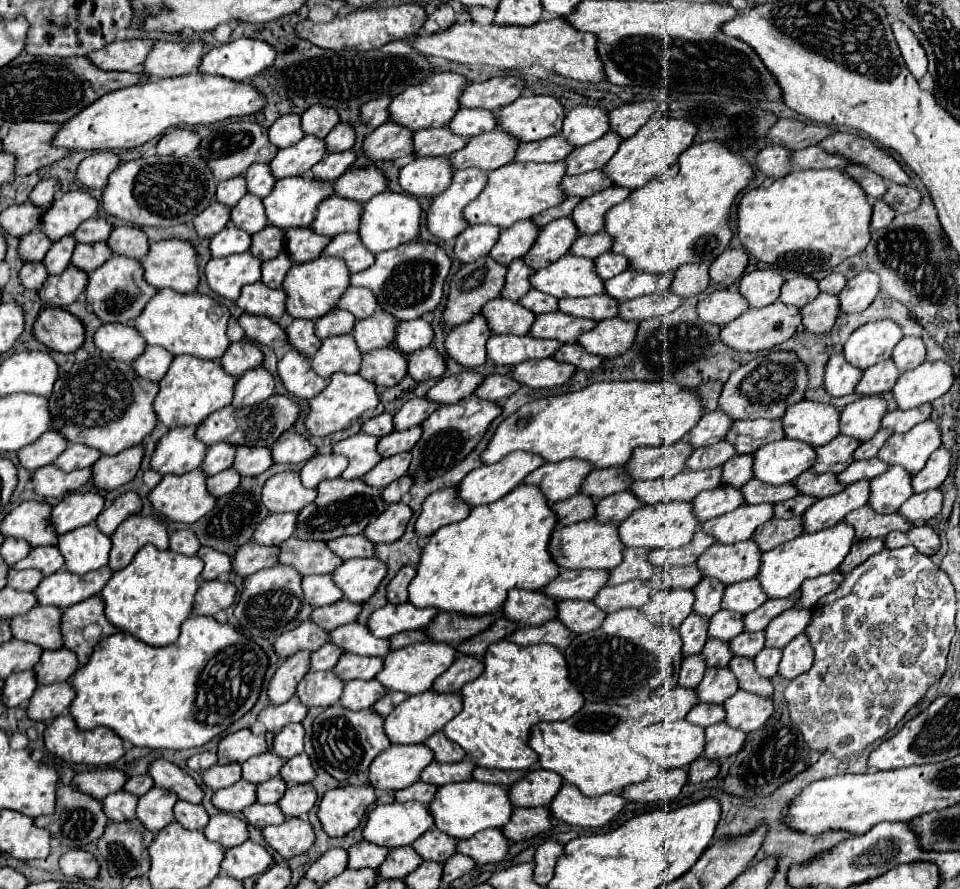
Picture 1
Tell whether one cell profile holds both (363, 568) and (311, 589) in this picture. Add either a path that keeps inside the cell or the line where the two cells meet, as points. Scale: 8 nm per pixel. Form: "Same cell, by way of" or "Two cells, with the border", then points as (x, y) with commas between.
Two cells, with the border (330, 574), (332, 580), (335, 582), (335, 585), (343, 592), (343, 598)

